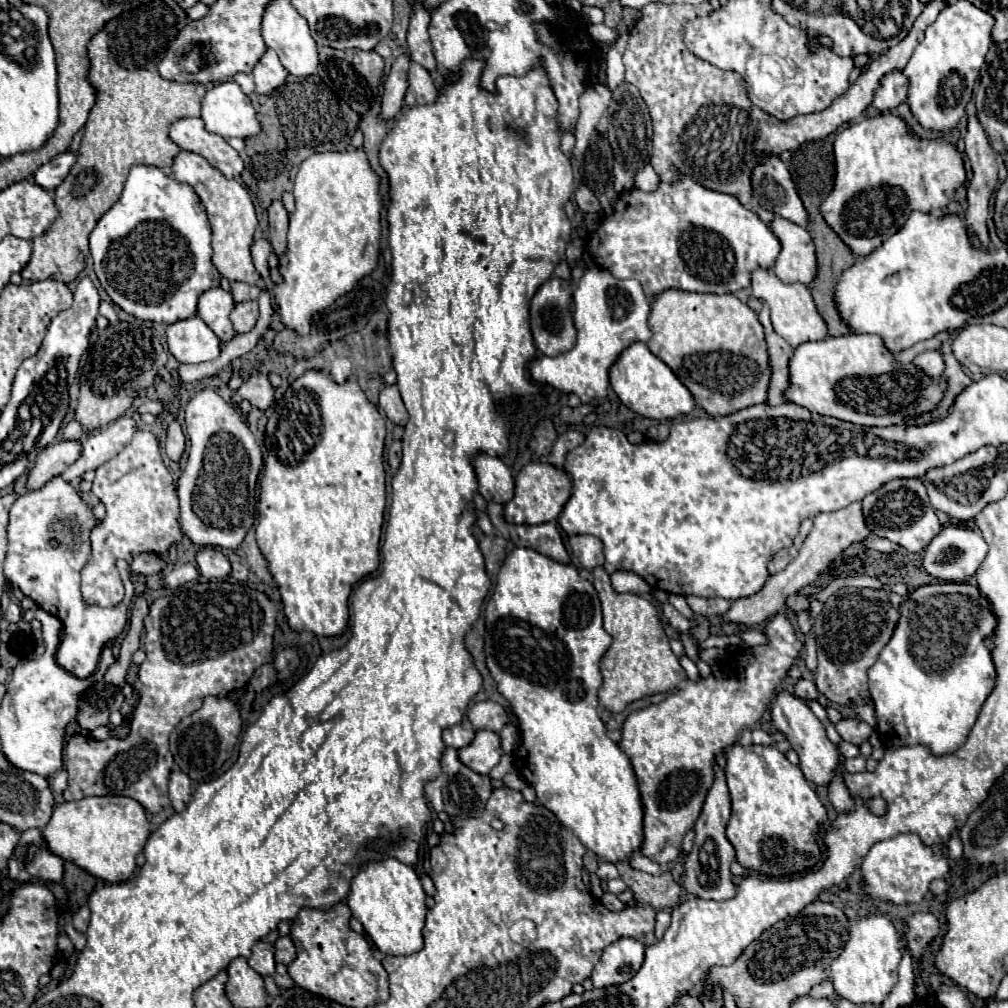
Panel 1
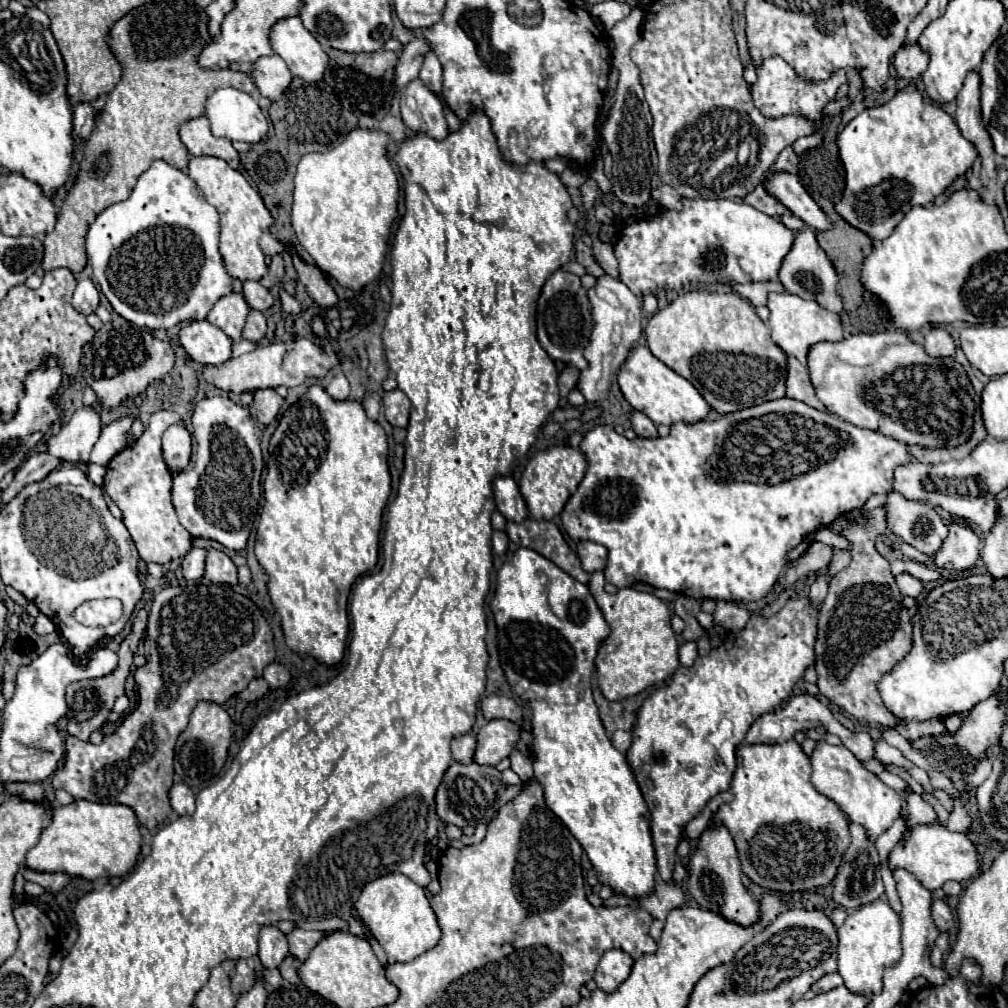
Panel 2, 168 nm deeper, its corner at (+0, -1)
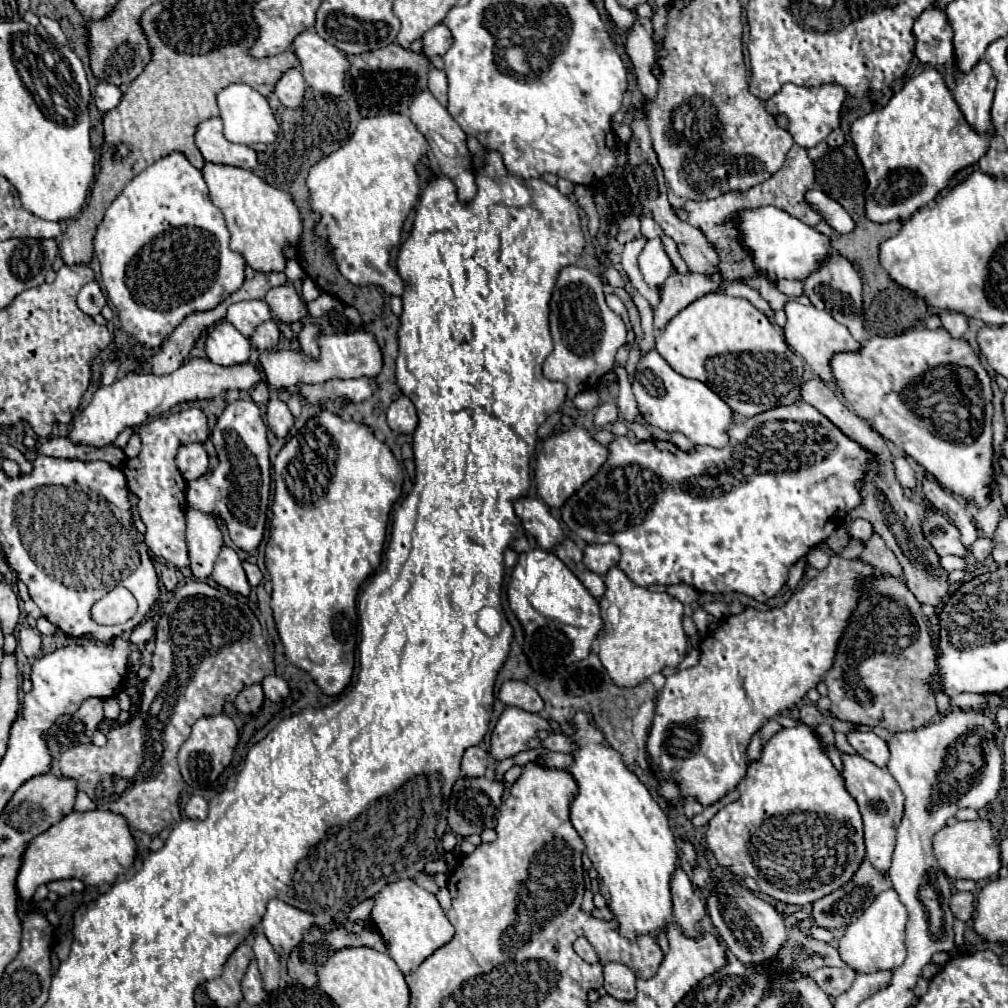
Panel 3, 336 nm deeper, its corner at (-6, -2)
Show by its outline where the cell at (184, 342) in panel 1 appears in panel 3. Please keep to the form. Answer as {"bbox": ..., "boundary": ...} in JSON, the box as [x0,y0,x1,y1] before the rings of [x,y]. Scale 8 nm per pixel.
{"bbox":[204,321,250,365],"boundary":[[[222,321],[208,329],[204,351],[212,363],[238,365],[248,361],[250,341],[242,333],[238,333],[228,321]]]}

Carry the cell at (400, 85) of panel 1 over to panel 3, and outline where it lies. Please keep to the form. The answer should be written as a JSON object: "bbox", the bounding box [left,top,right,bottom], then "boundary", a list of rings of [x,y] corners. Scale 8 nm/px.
{"bbox":[422,23,452,61],"boundary":[[[440,23],[436,27],[432,27],[428,33],[424,33],[422,37],[422,55],[430,61],[436,55],[444,55],[452,45],[452,35],[450,31]]]}

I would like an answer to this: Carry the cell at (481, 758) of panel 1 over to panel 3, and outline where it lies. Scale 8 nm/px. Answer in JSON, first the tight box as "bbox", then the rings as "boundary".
{"bbox":[490,707,552,761],"boundary":[[[506,707],[490,735],[490,755],[502,761],[520,751],[536,749],[548,733],[552,733],[552,729],[540,715],[518,707]]]}

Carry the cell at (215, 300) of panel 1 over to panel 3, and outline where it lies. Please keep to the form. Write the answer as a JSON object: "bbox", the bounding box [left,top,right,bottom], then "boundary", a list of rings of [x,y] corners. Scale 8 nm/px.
{"bbox":[226,301,272,337],"boundary":[[[238,301],[234,305],[228,307],[226,313],[226,321],[230,321],[244,337],[250,337],[254,333],[254,329],[272,319],[272,313],[266,305],[266,301]]]}

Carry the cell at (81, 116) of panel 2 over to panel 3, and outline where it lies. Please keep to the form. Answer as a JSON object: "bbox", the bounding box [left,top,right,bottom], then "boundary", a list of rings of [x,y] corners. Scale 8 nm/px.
{"bbox":[94,83,122,113],"boundary":[[[100,83],[100,85],[96,87],[94,103],[96,103],[98,111],[106,113],[106,111],[114,109],[114,107],[120,103],[120,97],[122,97],[122,93],[120,93],[120,89],[118,89],[118,87],[108,85],[108,83]]]}

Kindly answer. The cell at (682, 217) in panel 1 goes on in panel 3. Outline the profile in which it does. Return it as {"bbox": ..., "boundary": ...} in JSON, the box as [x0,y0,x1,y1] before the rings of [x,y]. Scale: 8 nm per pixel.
{"bbox":[734,207,830,281],"boundary":[[[776,207],[740,209],[734,215],[734,225],[742,237],[742,245],[750,253],[754,269],[776,281],[804,279],[830,255],[830,243],[826,235]]]}

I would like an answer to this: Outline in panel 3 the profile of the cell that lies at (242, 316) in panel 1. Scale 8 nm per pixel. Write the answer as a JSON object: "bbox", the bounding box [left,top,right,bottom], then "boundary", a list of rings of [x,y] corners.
{"bbox":[250,321,280,353],"boundary":[[[264,321],[262,325],[258,325],[258,329],[254,331],[254,335],[250,337],[250,343],[262,353],[268,349],[274,349],[280,337],[280,329],[274,321]]]}

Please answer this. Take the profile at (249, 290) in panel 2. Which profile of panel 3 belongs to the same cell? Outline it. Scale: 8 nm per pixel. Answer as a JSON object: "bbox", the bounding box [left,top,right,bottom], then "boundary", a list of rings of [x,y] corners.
{"bbox":[264,285,306,323],"boundary":[[[290,285],[270,289],[266,293],[264,301],[268,303],[272,317],[276,317],[284,323],[300,321],[302,315],[306,315],[306,303],[304,303],[304,311],[302,311],[302,301],[300,301],[298,293],[294,291],[294,287],[290,287]]]}

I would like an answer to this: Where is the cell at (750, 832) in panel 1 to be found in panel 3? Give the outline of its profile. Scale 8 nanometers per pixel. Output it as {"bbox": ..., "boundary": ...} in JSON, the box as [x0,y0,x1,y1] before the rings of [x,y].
{"bbox":[706,725,864,905],"boundary":[[[800,725],[778,731],[762,749],[760,759],[750,761],[746,777],[738,785],[740,799],[720,809],[706,833],[708,849],[718,863],[738,877],[750,875],[760,885],[760,891],[792,905],[806,905],[840,889],[864,857],[862,817],[856,801],[844,787],[842,775],[834,769],[820,747],[812,727]]]}

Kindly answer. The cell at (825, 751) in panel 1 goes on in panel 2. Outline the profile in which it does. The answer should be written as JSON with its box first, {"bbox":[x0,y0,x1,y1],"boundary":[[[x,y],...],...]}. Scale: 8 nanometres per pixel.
{"bbox":[812,740,902,842],"boundary":[[[824,740],[816,744],[812,752],[812,784],[824,796],[836,800],[854,824],[862,824],[872,842],[876,842],[876,838],[886,832],[902,812],[902,794],[886,786],[874,772],[866,770],[844,746],[830,746]]]}

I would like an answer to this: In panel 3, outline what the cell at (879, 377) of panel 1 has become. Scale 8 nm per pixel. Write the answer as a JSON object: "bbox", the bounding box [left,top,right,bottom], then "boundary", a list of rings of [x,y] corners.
{"bbox":[832,329,992,507],"boundary":[[[914,329],[898,337],[872,337],[858,351],[834,353],[832,375],[844,401],[884,439],[902,447],[942,485],[972,499],[978,507],[990,501],[992,483],[992,389],[990,377],[974,349],[964,339],[952,339],[946,329]]]}

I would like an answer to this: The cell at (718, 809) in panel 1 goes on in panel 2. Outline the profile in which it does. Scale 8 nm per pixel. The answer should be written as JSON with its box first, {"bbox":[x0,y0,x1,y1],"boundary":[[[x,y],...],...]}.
{"bbox":[688,828,760,928],"boundary":[[[708,828],[700,836],[700,842],[690,858],[688,890],[694,896],[694,900],[700,904],[700,908],[716,912],[716,914],[724,916],[728,922],[748,928],[760,920],[760,904],[742,886],[740,876],[742,876],[742,870],[740,870],[738,852],[736,852],[734,840],[728,834],[728,830],[726,828]]]}

